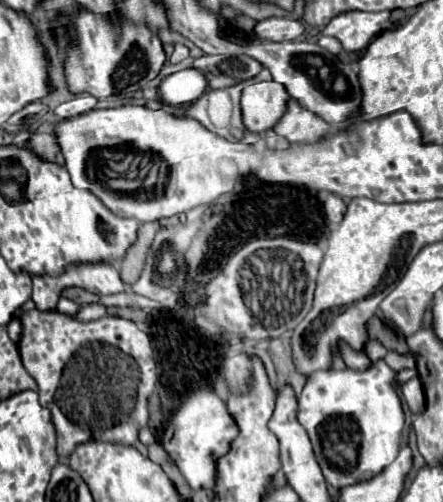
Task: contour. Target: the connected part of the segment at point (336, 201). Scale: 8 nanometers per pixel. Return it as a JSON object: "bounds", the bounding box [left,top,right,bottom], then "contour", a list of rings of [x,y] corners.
{"bounds":[323,195,347,223],"contour":[[[327,195],[323,207],[325,207],[325,215],[331,223],[341,223],[341,219],[345,217],[345,211],[347,211],[345,201],[337,195]]]}

